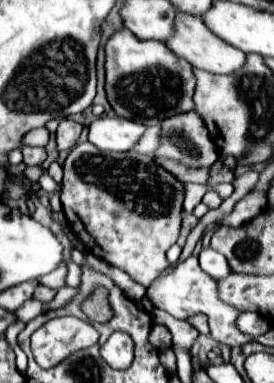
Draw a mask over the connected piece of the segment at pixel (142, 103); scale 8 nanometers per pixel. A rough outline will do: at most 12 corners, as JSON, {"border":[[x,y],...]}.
{"border":[[119,28],[105,44],[117,116],[193,110],[191,64]]}

